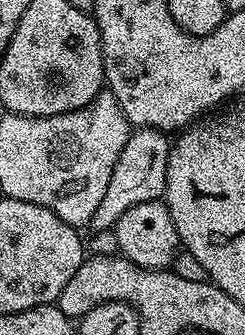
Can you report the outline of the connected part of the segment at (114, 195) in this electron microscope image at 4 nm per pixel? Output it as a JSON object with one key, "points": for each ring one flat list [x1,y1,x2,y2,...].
{"points":[[138,127,129,134,122,153,118,153,118,161,114,161,114,173,110,173,110,185,106,185,106,193,98,209,94,209,94,217,86,224,92,235,115,228,118,217,126,213,126,209,134,209,142,201,154,201,164,198,166,189,166,165,170,157,172,143,169,136,153,127]]}

